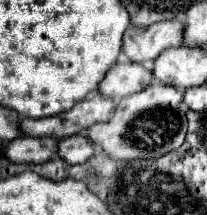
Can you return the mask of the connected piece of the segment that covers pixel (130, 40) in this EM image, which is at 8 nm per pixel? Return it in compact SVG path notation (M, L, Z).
M163 20L149 28L129 26L123 36L123 52L131 62L151 64L163 50L183 44L183 30L181 20Z

